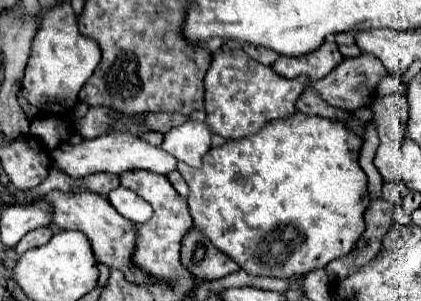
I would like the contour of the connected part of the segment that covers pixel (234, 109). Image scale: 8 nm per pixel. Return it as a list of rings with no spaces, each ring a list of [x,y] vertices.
[[[237,42],[223,44],[217,52],[213,52],[213,60],[205,76],[205,122],[213,134],[221,134],[225,138],[235,140],[249,136],[257,132],[263,124],[293,114],[295,102],[305,84],[305,78],[287,80],[275,74],[271,66],[255,62],[243,52]]]

